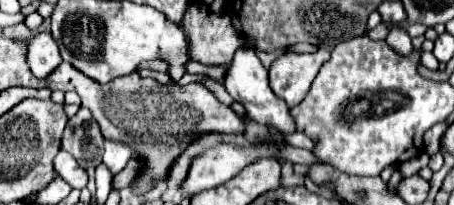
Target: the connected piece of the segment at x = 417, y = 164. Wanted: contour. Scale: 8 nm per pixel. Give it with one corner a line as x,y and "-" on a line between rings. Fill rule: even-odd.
422,153
420,157
414,157
414,159
408,159
406,163
402,163
402,165
400,165
400,171
402,171
404,177
410,177
410,175
418,173
420,167
426,167
426,165
428,165
428,155

